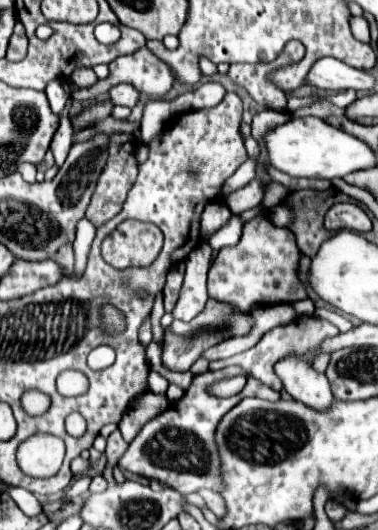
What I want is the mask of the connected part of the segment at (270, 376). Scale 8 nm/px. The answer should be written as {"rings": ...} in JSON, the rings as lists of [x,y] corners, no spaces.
{"rings":[[[302,316],[296,320],[296,324],[288,324],[288,326],[278,326],[270,332],[266,332],[258,344],[242,354],[236,354],[232,358],[226,358],[226,360],[214,360],[210,362],[210,370],[218,370],[218,368],[224,368],[224,366],[232,366],[232,364],[238,364],[242,366],[250,376],[258,378],[260,382],[264,382],[266,386],[274,388],[274,390],[282,390],[282,382],[278,382],[278,376],[274,374],[274,362],[282,360],[286,354],[304,354],[306,350],[314,350],[318,348],[318,344],[328,338],[328,336],[334,336],[338,334],[336,328],[330,324],[330,322],[324,322],[324,320],[318,320],[318,318],[312,318],[312,316]]]}

